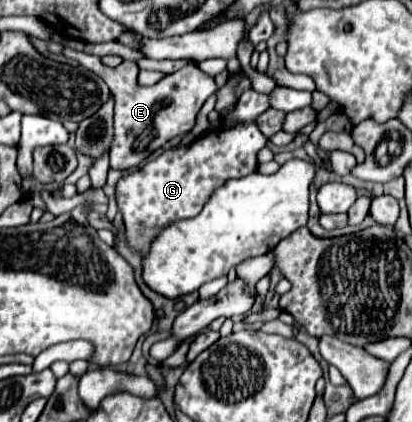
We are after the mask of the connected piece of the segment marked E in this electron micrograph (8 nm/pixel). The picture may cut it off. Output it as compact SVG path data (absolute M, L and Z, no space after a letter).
M68 47L64 49L64 55L76 59L80 65L102 77L110 87L110 93L114 93L114 143L110 149L112 169L136 167L164 143L188 133L194 127L204 101L216 91L214 77L202 73L196 65L186 65L176 73L164 75L158 83L142 87L138 85L140 67L134 61L122 61L118 67L108 67L100 57L72 51Z

